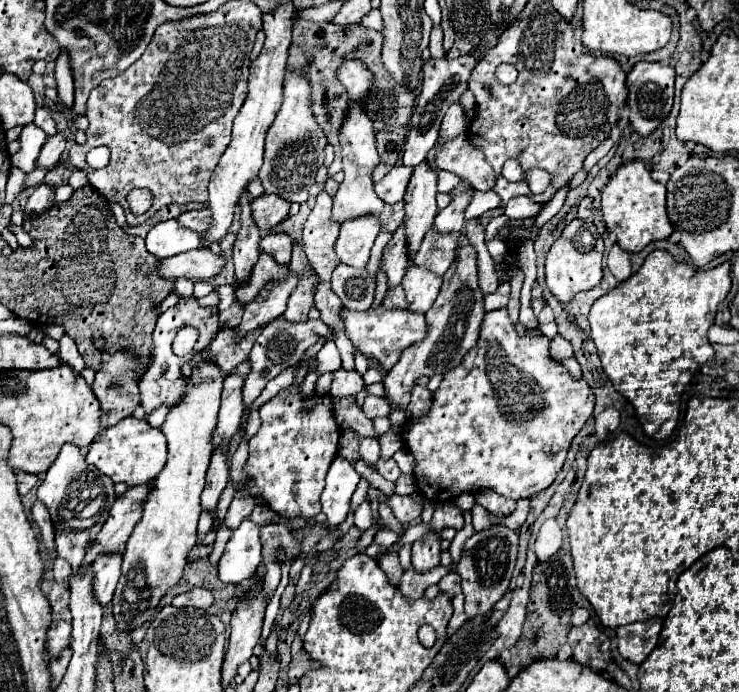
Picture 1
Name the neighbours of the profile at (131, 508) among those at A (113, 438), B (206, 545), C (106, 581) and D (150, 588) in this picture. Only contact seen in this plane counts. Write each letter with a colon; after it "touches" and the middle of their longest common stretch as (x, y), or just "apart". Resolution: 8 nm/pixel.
A: touches (139, 484)
B: apart
C: touches (104, 554)
D: touches (138, 519)

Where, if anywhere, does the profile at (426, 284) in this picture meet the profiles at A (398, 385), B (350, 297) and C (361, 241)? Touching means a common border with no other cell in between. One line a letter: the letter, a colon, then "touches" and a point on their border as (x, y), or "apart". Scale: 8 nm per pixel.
A: touches (437, 296)
B: apart
C: apart

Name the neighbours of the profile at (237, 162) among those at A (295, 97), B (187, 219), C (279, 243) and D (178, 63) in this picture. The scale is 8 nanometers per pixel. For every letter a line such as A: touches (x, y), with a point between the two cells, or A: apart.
A: touches (271, 122)
B: touches (211, 219)
C: apart
D: touches (230, 135)

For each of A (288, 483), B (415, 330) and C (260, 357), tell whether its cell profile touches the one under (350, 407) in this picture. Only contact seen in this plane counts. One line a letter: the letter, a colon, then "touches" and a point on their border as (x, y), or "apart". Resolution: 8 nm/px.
A: touches (334, 416)
B: apart
C: apart

